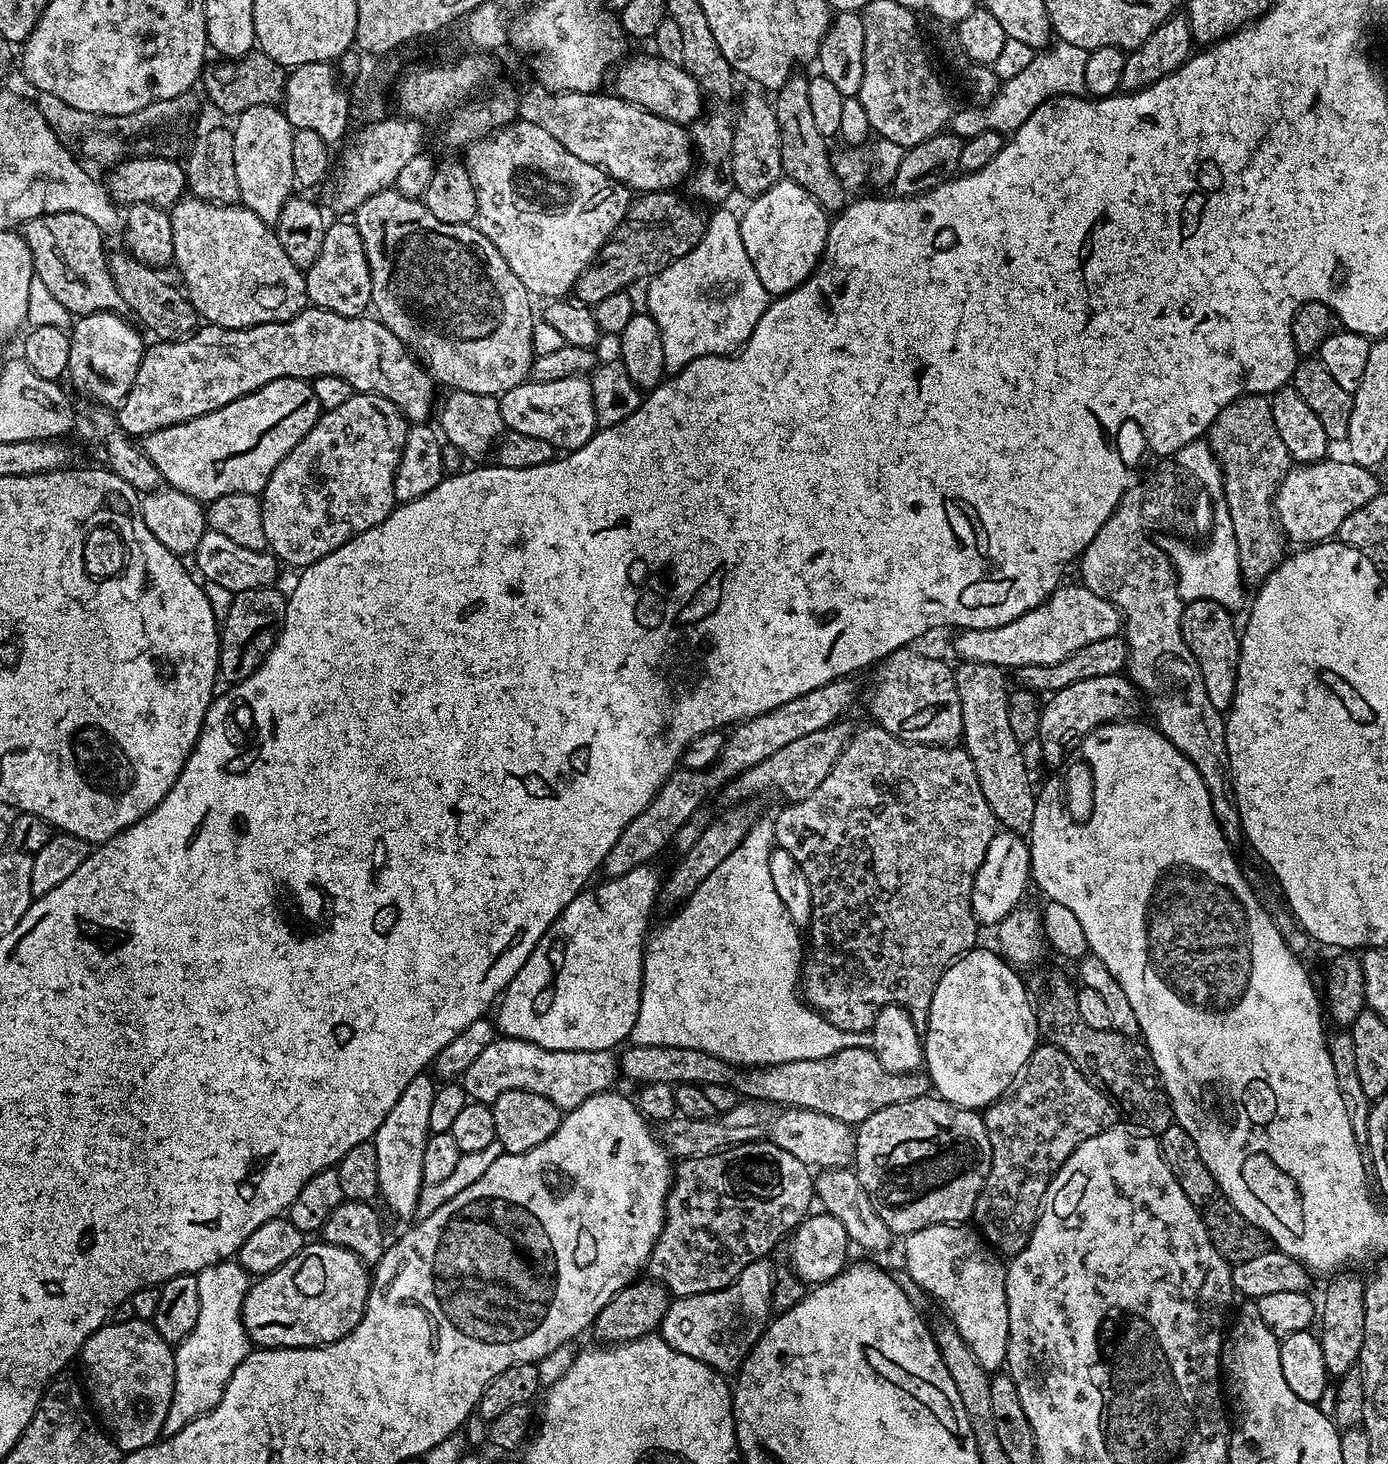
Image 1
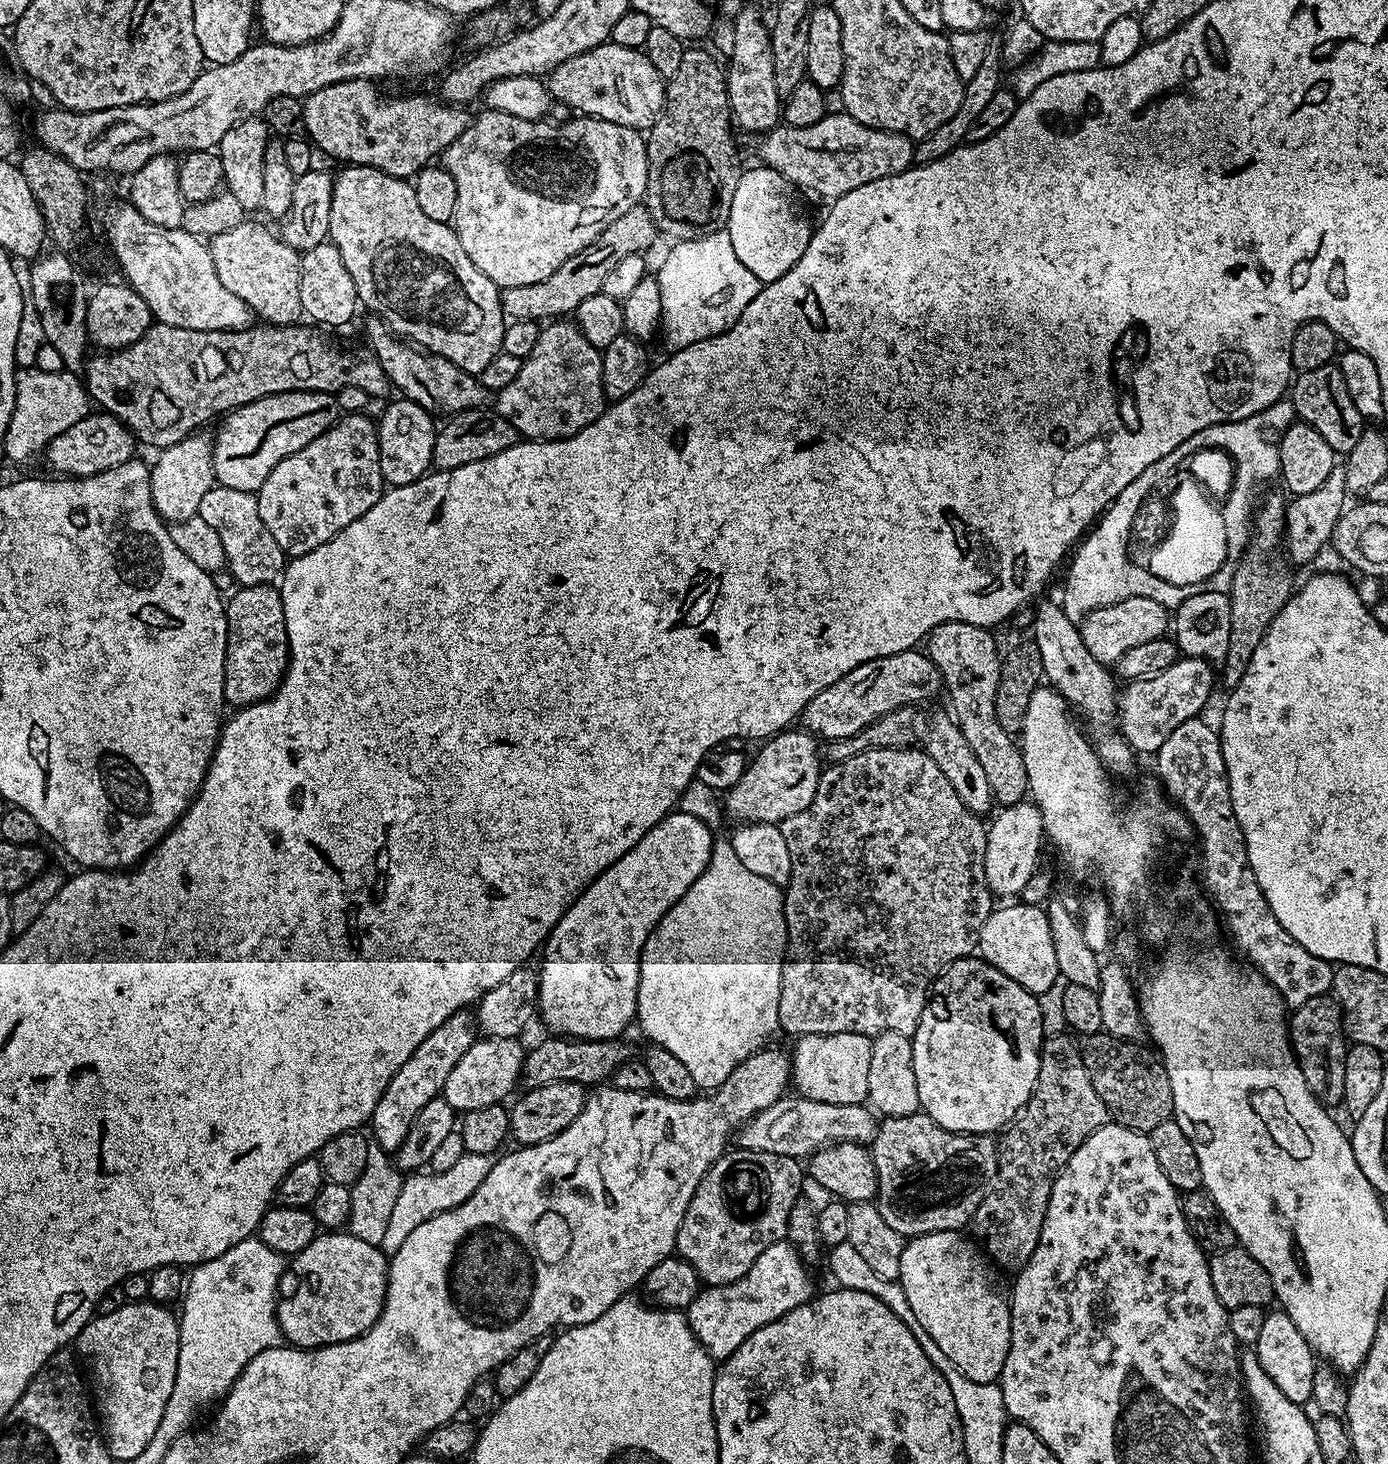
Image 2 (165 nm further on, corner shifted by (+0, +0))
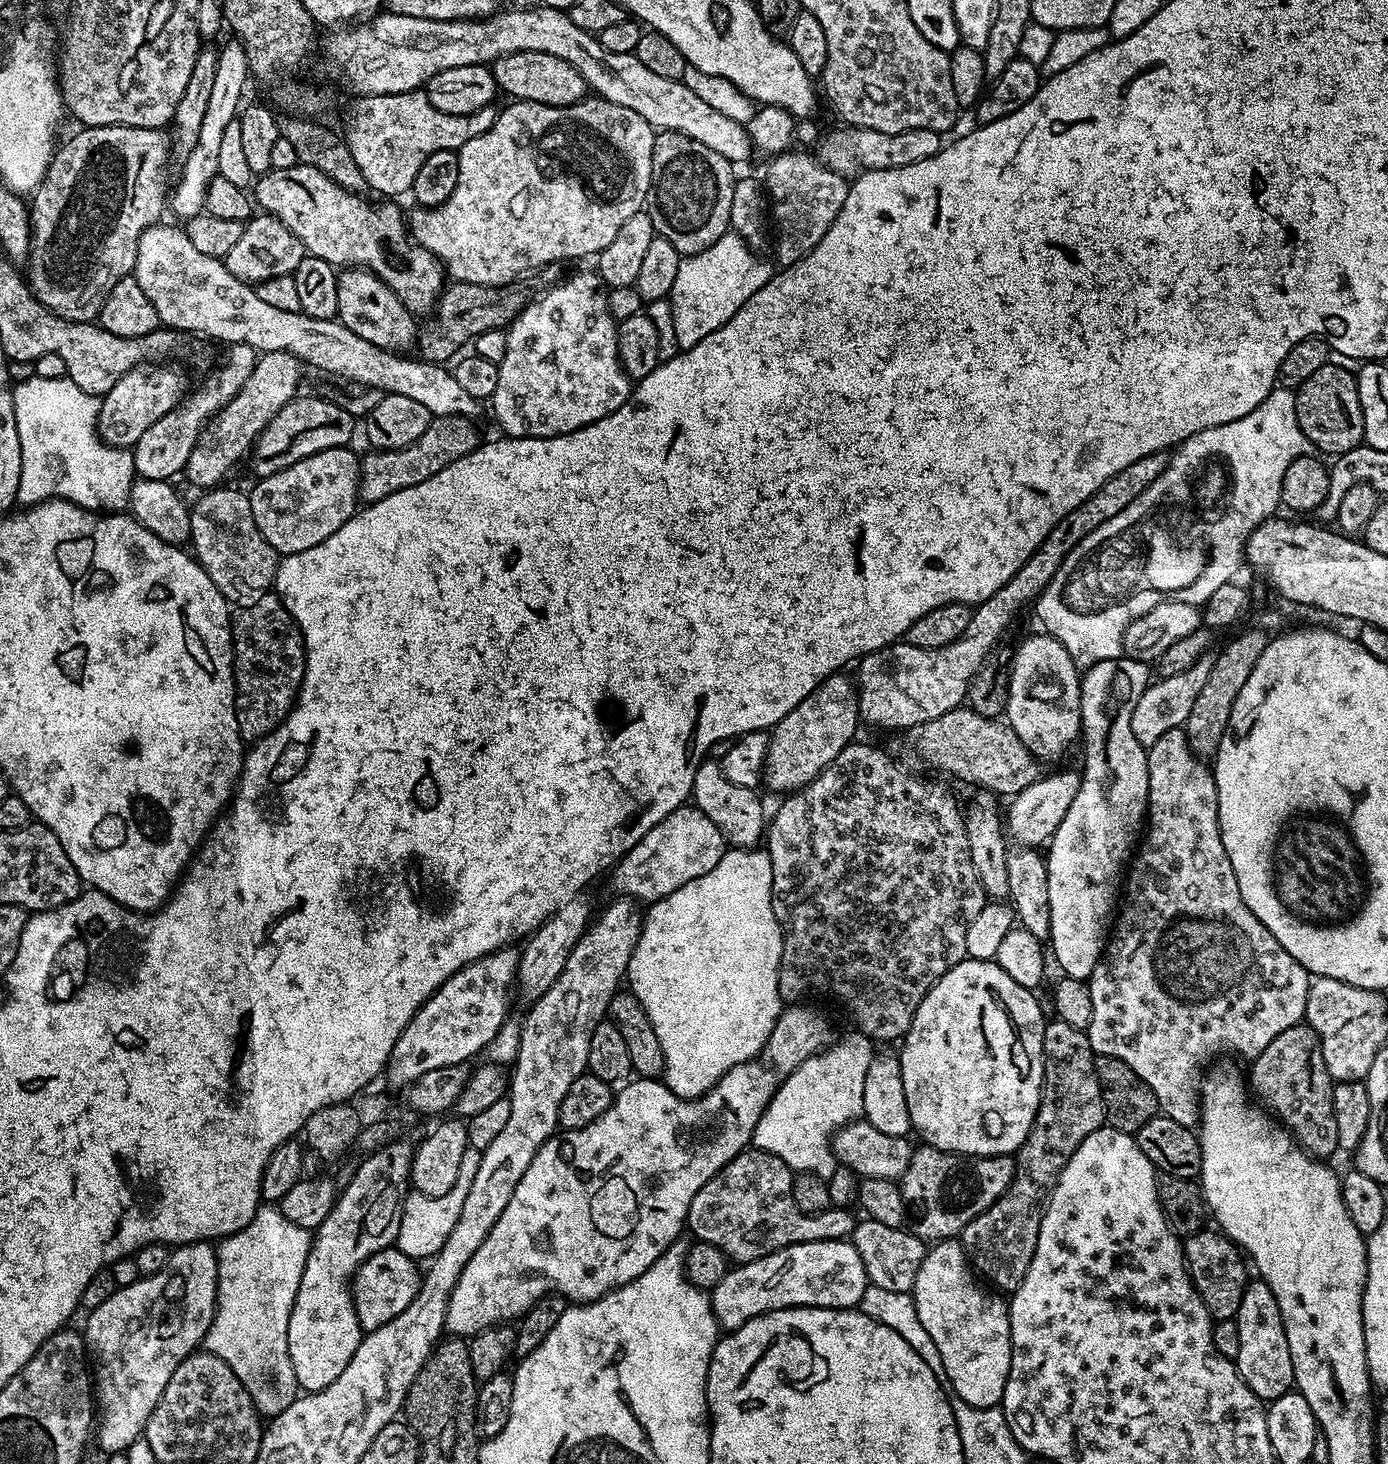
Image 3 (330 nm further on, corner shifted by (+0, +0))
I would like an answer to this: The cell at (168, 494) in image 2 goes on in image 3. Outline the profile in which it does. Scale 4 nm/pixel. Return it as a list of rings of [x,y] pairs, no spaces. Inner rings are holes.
[[[266,352],[257,359],[250,378],[222,406],[220,411],[209,420],[208,425],[200,431],[194,450],[190,450],[190,458],[186,462],[183,475],[196,490],[211,490],[225,483],[224,475],[251,453],[260,431],[268,425],[270,418],[282,410],[297,395],[296,387],[300,384],[301,361],[289,352]]]

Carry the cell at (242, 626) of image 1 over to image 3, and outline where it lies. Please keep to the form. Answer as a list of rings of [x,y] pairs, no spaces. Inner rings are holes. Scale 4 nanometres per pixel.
[[[275,594],[257,595],[241,608],[244,609],[237,616],[235,613],[230,620],[232,663],[236,674],[236,713],[240,737],[245,742],[255,742],[275,730],[287,718],[288,711],[296,703],[300,684],[304,681],[304,639],[300,627],[296,625],[286,606]]]

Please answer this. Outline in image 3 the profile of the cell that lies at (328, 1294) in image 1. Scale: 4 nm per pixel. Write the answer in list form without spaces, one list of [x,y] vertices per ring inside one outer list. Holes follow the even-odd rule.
[[[395,1246],[378,1250],[378,1254],[362,1262],[352,1278],[351,1286],[354,1310],[364,1332],[373,1332],[378,1330],[378,1326],[386,1326],[390,1318],[398,1318],[398,1314],[402,1314],[402,1310],[406,1310],[410,1302],[414,1302],[422,1279],[421,1269],[416,1268],[419,1268],[417,1261],[402,1254]]]

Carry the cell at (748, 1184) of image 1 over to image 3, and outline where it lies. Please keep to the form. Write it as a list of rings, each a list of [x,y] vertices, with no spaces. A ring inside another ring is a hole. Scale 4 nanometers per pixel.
[[[749,1147],[743,1152],[739,1152],[725,1168],[718,1170],[718,1174],[714,1174],[714,1178],[710,1178],[710,1182],[706,1182],[706,1186],[702,1186],[702,1190],[698,1190],[698,1194],[694,1194],[694,1202],[690,1202],[688,1207],[688,1218],[686,1221],[687,1231],[693,1232],[693,1237],[702,1242],[710,1242],[710,1246],[718,1246],[718,1250],[722,1250],[722,1254],[726,1254],[729,1261],[736,1264],[749,1264],[758,1258],[762,1258],[771,1252],[777,1252],[780,1248],[786,1246],[794,1246],[802,1242],[818,1242],[819,1240],[843,1240],[851,1237],[851,1234],[858,1223],[857,1217],[852,1217],[853,1214],[846,1208],[827,1208],[824,1212],[803,1212],[798,1210],[798,1206],[794,1202],[794,1194],[792,1193],[792,1178],[793,1171],[786,1166],[786,1162],[782,1162],[782,1158],[778,1158],[774,1154],[764,1152],[760,1148]]]

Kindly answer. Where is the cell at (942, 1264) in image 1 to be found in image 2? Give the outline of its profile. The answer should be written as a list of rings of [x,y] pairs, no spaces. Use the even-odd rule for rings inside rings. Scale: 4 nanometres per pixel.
[[[959,1231],[927,1232],[911,1237],[902,1250],[899,1284],[919,1325],[934,1338],[954,1366],[974,1382],[996,1382],[1010,1346],[1012,1306],[1009,1297],[1000,1293],[1000,1284],[996,1281],[998,1272],[991,1259],[967,1235],[960,1235],[964,1234]]]

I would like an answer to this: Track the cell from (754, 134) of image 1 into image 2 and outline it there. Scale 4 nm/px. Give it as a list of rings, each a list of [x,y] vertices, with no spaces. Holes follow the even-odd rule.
[[[741,7],[730,24],[730,51],[726,60],[728,108],[737,129],[763,134],[772,131],[782,120],[782,97],[774,86],[774,58],[770,50],[770,28],[756,8]]]

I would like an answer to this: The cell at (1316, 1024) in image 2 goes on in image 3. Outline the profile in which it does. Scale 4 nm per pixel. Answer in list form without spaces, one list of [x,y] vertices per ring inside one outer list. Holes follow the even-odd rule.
[[[1307,1022],[1282,1030],[1282,1034],[1278,1034],[1278,1038],[1274,1038],[1262,1054],[1254,1057],[1251,1064],[1251,1091],[1265,1100],[1263,1103],[1270,1109],[1271,1115],[1295,1136],[1297,1144],[1308,1155],[1317,1158],[1329,1158],[1338,1152],[1338,1125],[1332,1101],[1334,1081],[1328,1072],[1315,1030]]]

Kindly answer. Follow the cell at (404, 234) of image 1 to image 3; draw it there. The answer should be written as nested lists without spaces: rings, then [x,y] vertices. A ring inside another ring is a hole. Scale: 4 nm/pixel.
[[[295,164],[290,170],[278,170],[272,168],[263,173],[254,184],[254,200],[260,204],[265,213],[277,216],[293,234],[302,242],[305,253],[309,256],[317,256],[334,266],[345,268],[364,268],[367,272],[373,272],[413,314],[431,313],[436,307],[436,301],[446,284],[446,273],[444,265],[430,250],[416,243],[410,235],[410,229],[406,223],[405,213],[400,213],[399,203],[380,202],[384,204],[371,204],[364,200],[363,195],[348,192],[314,166]]]

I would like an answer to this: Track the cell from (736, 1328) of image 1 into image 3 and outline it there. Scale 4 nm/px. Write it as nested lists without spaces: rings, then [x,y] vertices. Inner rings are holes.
[[[851,1239],[819,1240],[786,1246],[749,1264],[729,1267],[726,1278],[710,1290],[710,1299],[716,1323],[721,1329],[731,1330],[742,1326],[750,1318],[779,1308],[856,1308],[869,1285],[866,1266],[862,1266],[862,1258],[858,1258],[858,1250]]]

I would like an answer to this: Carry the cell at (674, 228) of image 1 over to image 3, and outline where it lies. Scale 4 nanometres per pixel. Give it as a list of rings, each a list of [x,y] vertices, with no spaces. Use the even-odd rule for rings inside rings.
[[[516,282],[498,286],[449,283],[436,301],[436,307],[430,316],[432,321],[425,328],[423,325],[419,329],[419,355],[434,364],[444,364],[461,351],[459,348],[463,344],[471,345],[478,334],[486,334],[486,330],[507,329],[508,325],[514,323],[518,313],[530,303],[530,295],[528,296],[526,289],[519,288],[520,286]]]

